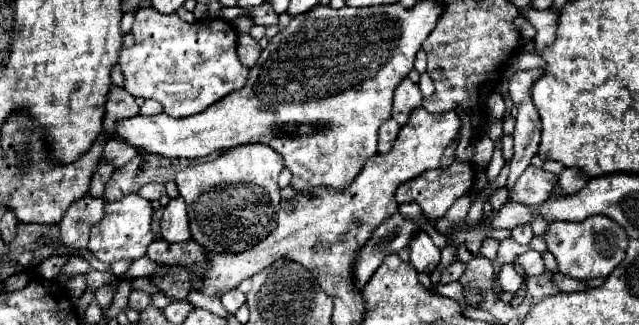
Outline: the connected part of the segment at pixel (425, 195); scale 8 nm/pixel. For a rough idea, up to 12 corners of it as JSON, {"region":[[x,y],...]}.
{"region":[[454,162],[426,170],[396,190],[434,220],[470,194],[474,168]]}

